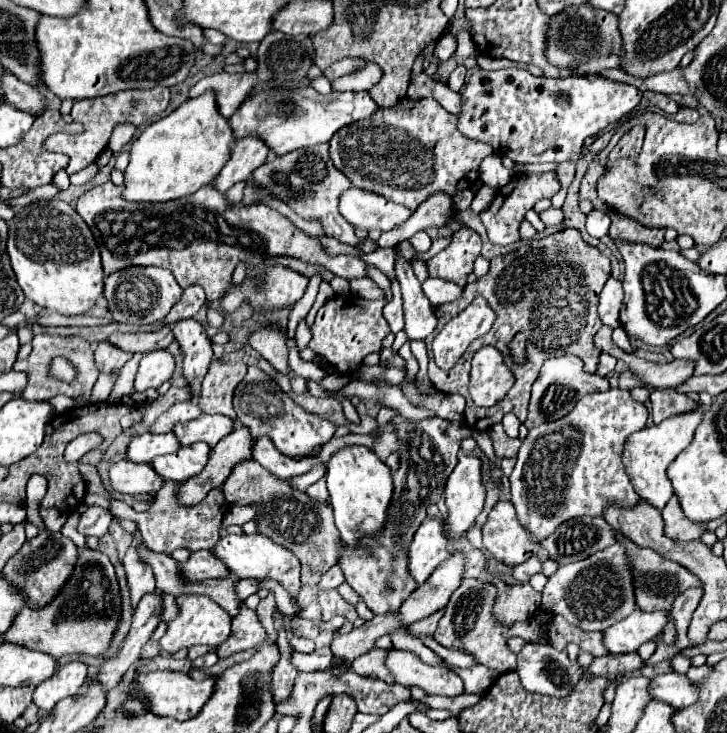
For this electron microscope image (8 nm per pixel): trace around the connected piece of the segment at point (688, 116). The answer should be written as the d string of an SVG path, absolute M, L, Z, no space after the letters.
M680 108L676 114L672 114L672 118L676 120L676 122L686 122L686 124L692 124L692 122L696 122L698 120L698 110L694 110L694 108Z

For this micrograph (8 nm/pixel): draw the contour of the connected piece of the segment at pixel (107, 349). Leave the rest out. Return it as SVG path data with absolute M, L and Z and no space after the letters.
M100 342L96 352L94 352L94 362L98 366L100 372L118 372L128 360L132 358L130 352L122 352L116 346L112 346L110 342Z

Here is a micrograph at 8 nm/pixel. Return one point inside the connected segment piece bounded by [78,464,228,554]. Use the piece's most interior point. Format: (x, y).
(165, 526)

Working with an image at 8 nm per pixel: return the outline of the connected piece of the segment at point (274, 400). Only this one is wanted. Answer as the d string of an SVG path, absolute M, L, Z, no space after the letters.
M248 366L248 374L240 382L240 386L236 386L234 410L242 426L246 426L252 436L270 436L276 448L286 456L306 456L312 448L326 444L336 432L336 424L306 412L290 396L286 396L280 386L272 378L268 378L258 366Z

